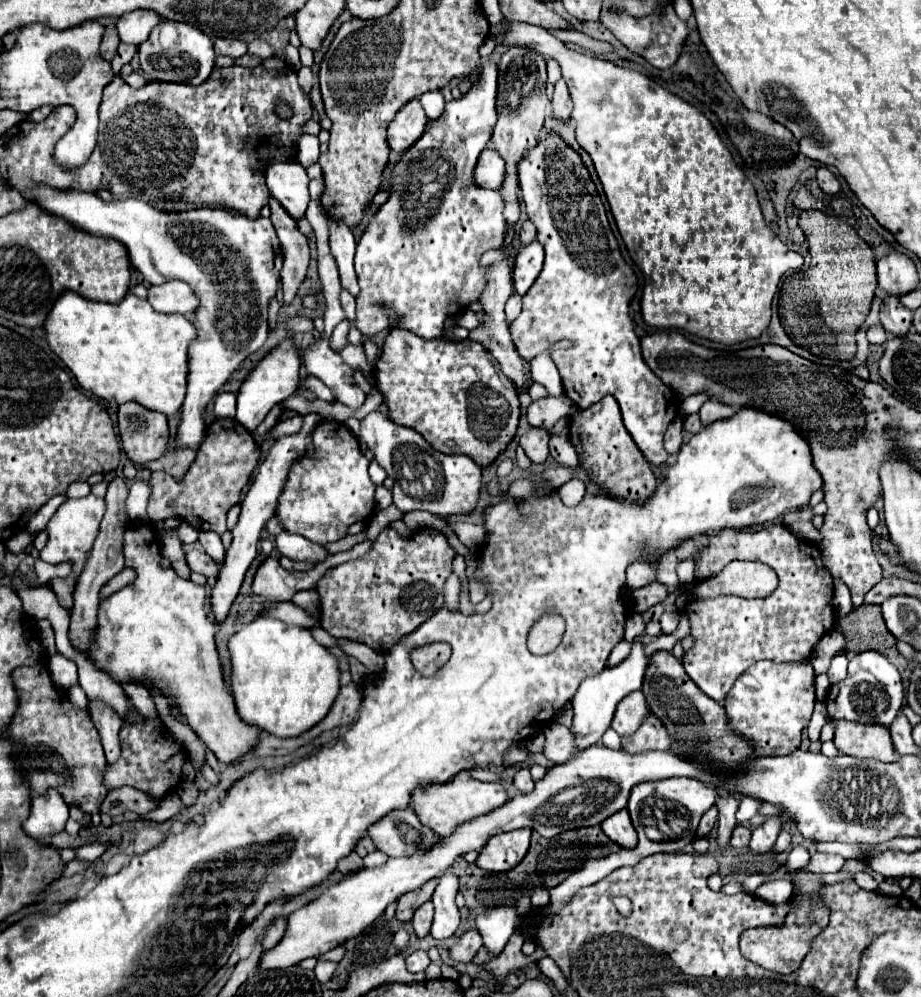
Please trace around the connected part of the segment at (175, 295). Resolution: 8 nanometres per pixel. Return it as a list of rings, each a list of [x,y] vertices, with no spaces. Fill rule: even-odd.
[[[169,280],[165,284],[151,286],[147,300],[155,312],[183,314],[189,318],[199,306],[199,298],[195,296],[195,292],[191,292],[191,286],[181,280]]]

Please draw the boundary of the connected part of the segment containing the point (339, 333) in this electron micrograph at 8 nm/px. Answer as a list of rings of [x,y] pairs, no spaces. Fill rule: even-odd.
[[[347,318],[335,326],[335,330],[333,330],[333,334],[331,334],[331,348],[341,350],[341,348],[347,344],[349,328],[351,328],[351,322],[349,322]]]

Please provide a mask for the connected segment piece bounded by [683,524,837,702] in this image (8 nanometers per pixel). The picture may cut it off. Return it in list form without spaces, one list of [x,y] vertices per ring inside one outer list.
[[[771,524],[769,528],[757,532],[723,530],[713,534],[707,548],[697,556],[697,580],[715,576],[731,560],[759,560],[769,564],[779,576],[779,586],[767,598],[749,600],[719,596],[709,600],[693,600],[685,606],[695,646],[685,652],[683,666],[689,678],[717,702],[727,696],[737,676],[759,660],[807,660],[815,644],[833,628],[837,620],[833,608],[833,578],[821,562],[819,548],[799,540],[799,536],[789,532],[783,524]]]

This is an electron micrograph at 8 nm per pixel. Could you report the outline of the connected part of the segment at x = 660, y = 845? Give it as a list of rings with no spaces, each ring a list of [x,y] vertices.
[[[667,778],[667,780],[643,782],[643,784],[635,786],[631,790],[627,810],[629,810],[633,826],[637,830],[639,846],[635,846],[633,850],[619,850],[619,852],[609,854],[601,860],[585,862],[583,868],[573,872],[563,884],[555,886],[551,890],[551,904],[549,904],[551,912],[547,916],[543,916],[543,920],[539,922],[539,928],[547,928],[551,924],[551,916],[557,914],[557,910],[561,910],[579,888],[589,886],[589,884],[605,878],[611,870],[615,870],[619,866],[637,864],[641,858],[655,854],[655,852],[679,852],[679,850],[683,850],[689,842],[695,840],[699,820],[701,820],[703,812],[707,812],[715,804],[715,798],[717,798],[715,788],[703,784],[701,780],[695,780],[695,778]]]

